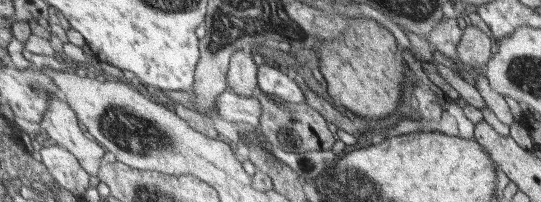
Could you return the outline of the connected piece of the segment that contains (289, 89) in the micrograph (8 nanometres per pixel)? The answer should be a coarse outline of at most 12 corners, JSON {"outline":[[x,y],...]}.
{"outline":[[263,65],[258,68],[259,92],[285,101],[306,101],[291,74]]}

